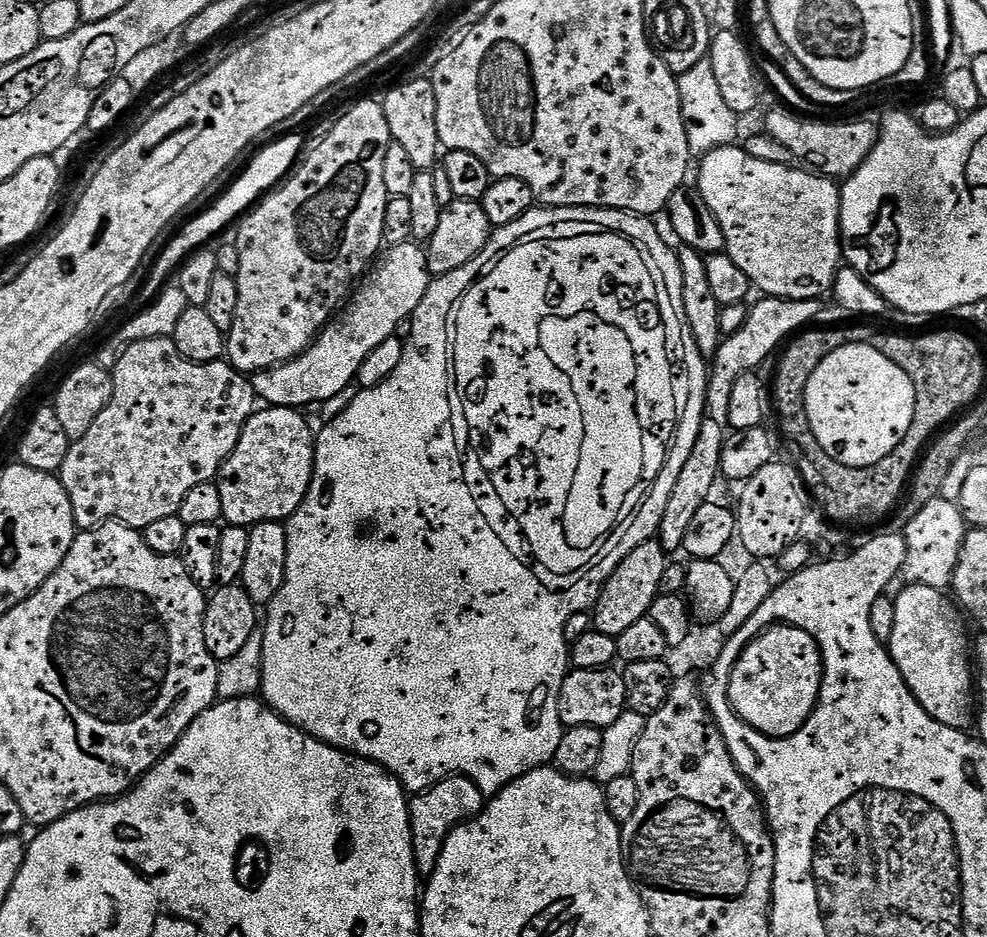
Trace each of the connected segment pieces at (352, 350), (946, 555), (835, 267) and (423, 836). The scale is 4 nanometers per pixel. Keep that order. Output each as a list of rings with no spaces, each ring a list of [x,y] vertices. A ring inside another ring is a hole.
[[[419,243],[385,247],[339,315],[329,320],[301,356],[251,377],[257,397],[274,408],[304,410],[307,404],[320,404],[342,395],[348,383],[351,385],[355,381],[358,366],[366,362],[366,354],[370,354],[374,346],[386,342],[386,338],[394,336],[402,318],[416,313],[429,283],[428,254]]]
[[[936,497],[922,508],[917,517],[903,527],[902,535],[907,542],[906,559],[901,576],[905,583],[930,586],[945,591],[951,587],[953,572],[960,561],[961,546],[968,533],[968,525],[955,501]]]
[[[743,147],[719,148],[713,152],[707,152],[699,161],[700,177],[694,181],[695,187],[702,194],[706,206],[710,206],[714,218],[718,218],[718,226],[722,226],[724,246],[730,258],[738,262],[742,274],[746,274],[749,285],[753,289],[761,288],[763,295],[777,300],[820,300],[823,292],[833,287],[836,282],[836,273],[842,267],[842,249],[840,246],[840,189],[841,185],[835,179],[819,175],[811,170],[805,170],[800,166],[787,164],[775,164],[770,161],[760,161],[751,157]]]
[[[448,776],[432,784],[425,792],[415,793],[408,805],[410,814],[410,838],[414,846],[414,862],[416,871],[427,878],[434,874],[434,866],[438,866],[438,858],[442,854],[442,846],[446,838],[459,824],[465,824],[482,811],[486,797],[482,789],[469,776]]]

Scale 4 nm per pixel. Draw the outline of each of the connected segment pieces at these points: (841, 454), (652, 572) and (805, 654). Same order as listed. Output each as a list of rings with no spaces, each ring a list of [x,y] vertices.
[[[847,344],[822,358],[818,370],[810,374],[804,405],[810,418],[810,430],[814,430],[818,446],[822,446],[830,458],[842,462],[842,466],[874,466],[874,462],[882,462],[882,458],[906,438],[906,430],[910,430],[910,422],[914,422],[914,382],[906,378],[906,370],[894,366],[886,354],[878,354],[874,346]]]
[[[653,538],[642,542],[642,546],[634,546],[602,586],[592,612],[595,631],[617,637],[622,630],[634,626],[634,622],[645,619],[650,606],[661,595],[662,574],[666,574],[669,562],[669,553],[664,551],[659,539]]]
[[[774,624],[744,648],[731,668],[726,694],[731,708],[752,729],[763,736],[785,740],[812,716],[823,680],[824,659],[817,640],[793,624]]]

